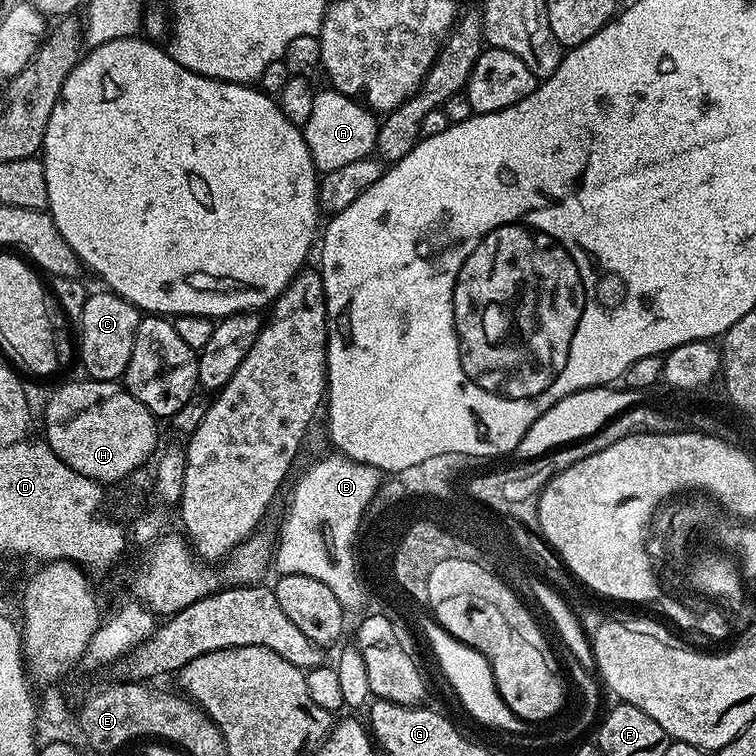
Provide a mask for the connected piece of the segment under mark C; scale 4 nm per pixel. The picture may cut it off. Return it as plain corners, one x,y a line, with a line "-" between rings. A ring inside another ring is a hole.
107,290
93,291
82,305
81,318
78,321
78,360
84,363
84,368
93,380
119,381
123,377
126,366
130,362
130,350
134,350
134,334
138,330
138,322
142,318
139,308
135,308
126,298

